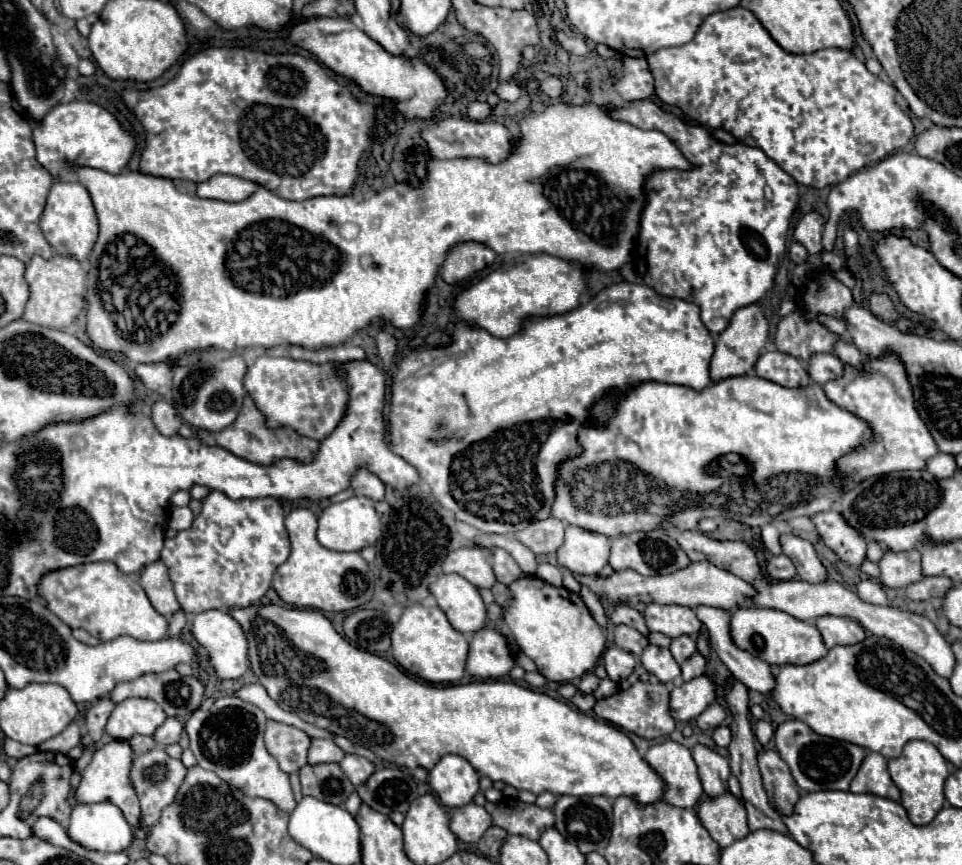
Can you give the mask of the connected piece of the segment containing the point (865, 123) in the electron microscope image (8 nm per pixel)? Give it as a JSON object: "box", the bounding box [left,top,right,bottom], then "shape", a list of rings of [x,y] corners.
{"box":[647,6,913,188],"shape":[[[735,6],[715,12],[703,20],[695,38],[683,46],[661,48],[647,56],[655,78],[655,94],[667,104],[679,106],[689,118],[707,128],[723,128],[739,142],[763,150],[799,184],[825,188],[849,178],[863,166],[887,158],[913,138],[913,122],[895,102],[895,86],[871,74],[865,64],[841,48],[825,48],[813,54],[785,52],[753,16],[751,10]]]}

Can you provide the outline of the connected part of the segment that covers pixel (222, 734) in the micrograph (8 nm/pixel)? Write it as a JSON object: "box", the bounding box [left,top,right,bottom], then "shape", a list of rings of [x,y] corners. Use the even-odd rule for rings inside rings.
{"box":[185,698,297,812],"shape":[[[219,698],[213,702],[211,710],[195,710],[187,720],[185,730],[191,738],[191,750],[197,758],[197,764],[205,770],[213,770],[221,780],[231,788],[241,790],[249,798],[267,798],[279,810],[291,812],[297,802],[289,784],[289,776],[279,768],[277,760],[265,750],[263,732],[265,732],[265,714],[253,704],[247,704],[239,698]]]}

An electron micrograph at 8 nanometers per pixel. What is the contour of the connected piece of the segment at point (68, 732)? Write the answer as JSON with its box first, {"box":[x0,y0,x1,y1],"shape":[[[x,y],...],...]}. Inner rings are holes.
{"box":[39,722,81,754],"shape":[[[71,722],[61,734],[57,734],[57,738],[49,738],[45,740],[39,750],[41,752],[59,752],[59,754],[69,754],[71,748],[75,748],[81,742],[81,730],[75,722]]]}

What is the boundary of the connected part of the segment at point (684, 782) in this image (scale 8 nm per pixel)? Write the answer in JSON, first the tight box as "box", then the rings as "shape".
{"box":[645,740,703,808],"shape":[[[665,740],[651,746],[645,760],[665,778],[669,790],[665,792],[665,802],[677,808],[695,808],[701,800],[703,788],[697,776],[697,766],[691,750],[679,742]]]}

